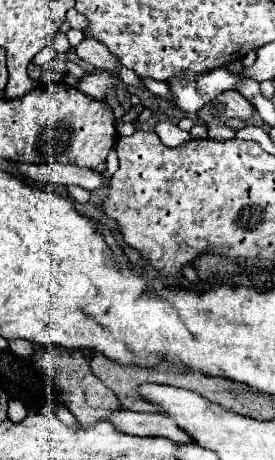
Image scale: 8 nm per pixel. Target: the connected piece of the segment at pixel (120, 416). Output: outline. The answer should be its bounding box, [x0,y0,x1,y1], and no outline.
[110,409,192,443]

